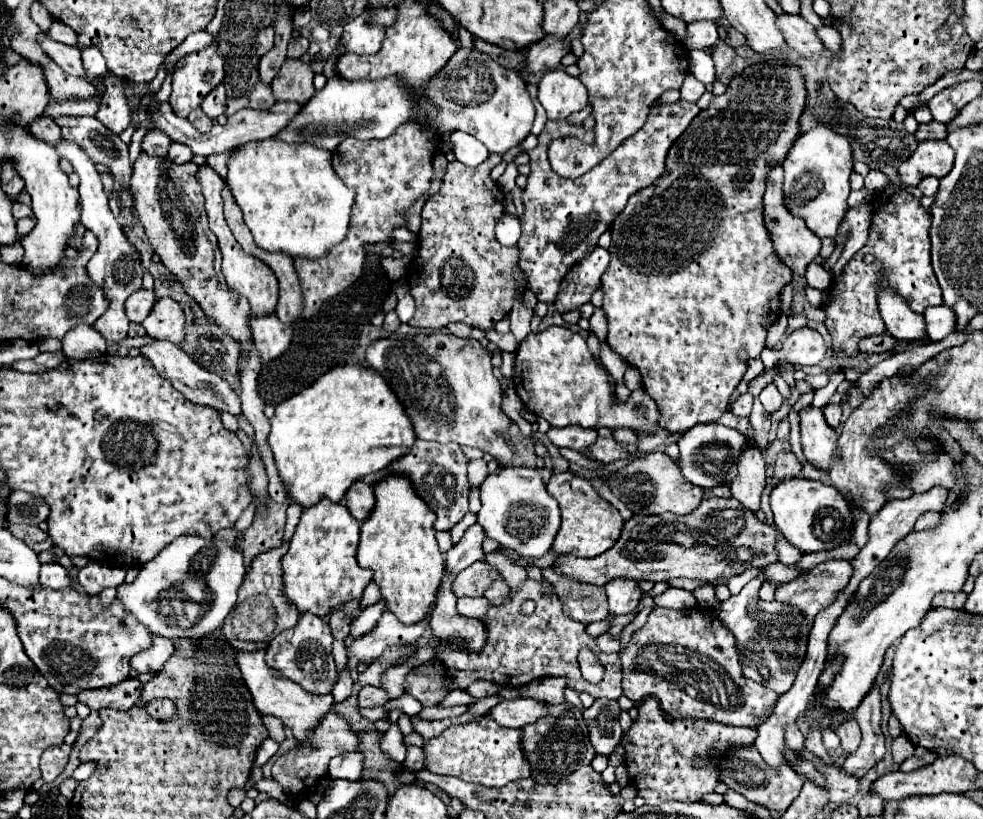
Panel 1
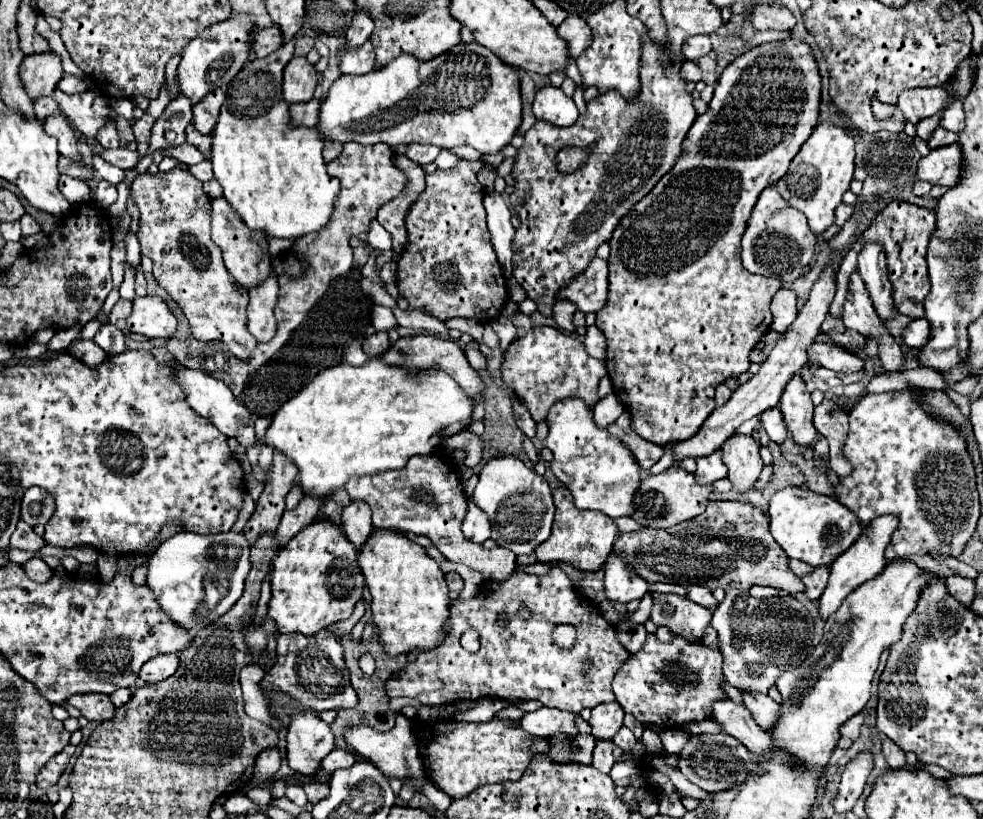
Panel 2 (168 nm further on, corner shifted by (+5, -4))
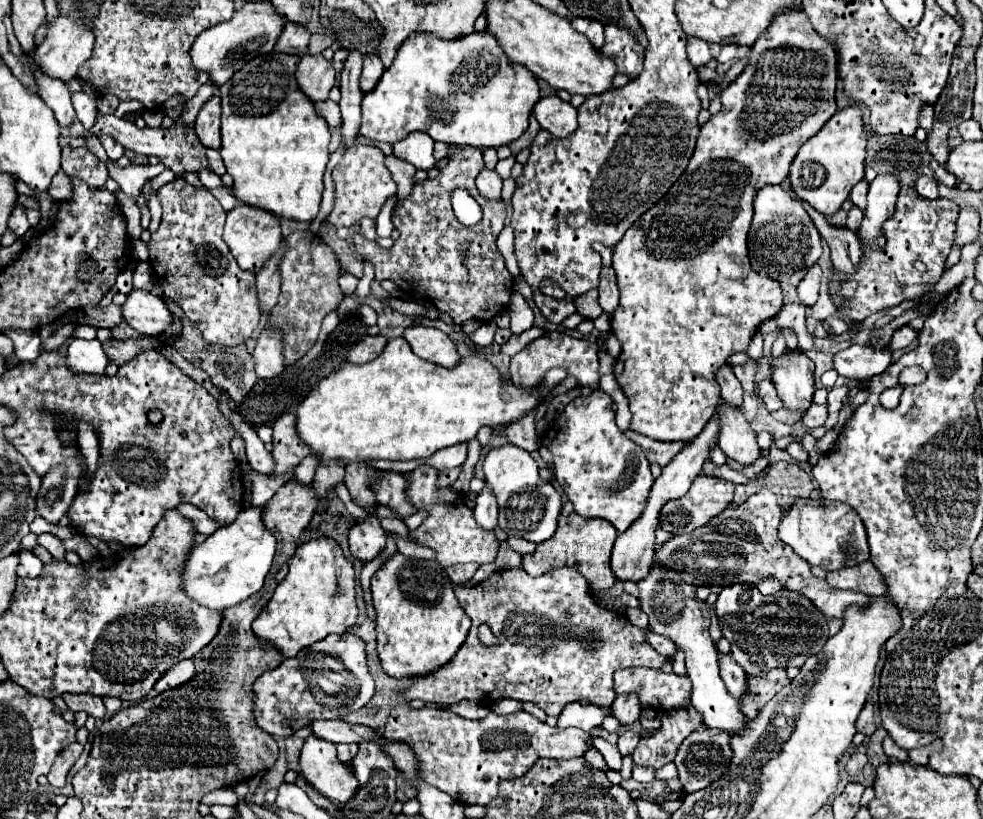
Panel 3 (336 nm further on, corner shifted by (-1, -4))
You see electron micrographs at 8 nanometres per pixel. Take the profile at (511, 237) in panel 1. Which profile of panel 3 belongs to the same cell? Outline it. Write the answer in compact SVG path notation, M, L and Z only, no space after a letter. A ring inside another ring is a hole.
M484 168L478 176L476 176L476 186L480 190L480 194L484 198L500 198L500 190L502 190L502 178L498 176L496 170L488 170Z

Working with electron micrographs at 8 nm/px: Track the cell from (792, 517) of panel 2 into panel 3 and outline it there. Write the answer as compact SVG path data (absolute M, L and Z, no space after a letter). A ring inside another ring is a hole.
M800 498L790 508L788 516L782 520L778 534L780 534L780 540L792 546L792 550L800 558L804 558L810 566L820 566L828 572L840 570L846 566L858 566L866 562L870 556L868 536L860 516L856 516L856 512L848 508L848 504L840 504L836 500L830 502L824 498L820 500Z

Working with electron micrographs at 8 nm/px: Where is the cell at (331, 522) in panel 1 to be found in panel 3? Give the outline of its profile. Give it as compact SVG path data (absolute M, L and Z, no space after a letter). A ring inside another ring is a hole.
M318 538L298 546L288 566L288 576L278 584L266 608L252 622L254 636L276 648L282 658L292 658L330 634L342 636L358 618L354 594L356 574L352 564L342 556L342 548L332 538Z

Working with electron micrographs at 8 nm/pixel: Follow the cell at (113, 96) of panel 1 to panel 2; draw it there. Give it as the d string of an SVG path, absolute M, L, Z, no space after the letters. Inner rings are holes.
M108 120L96 134L96 140L104 146L104 148L118 148L120 140L118 140L118 132L116 132L116 122Z

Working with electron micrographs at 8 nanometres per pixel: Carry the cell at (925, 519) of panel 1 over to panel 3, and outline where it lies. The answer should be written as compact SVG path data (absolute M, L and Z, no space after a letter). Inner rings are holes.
M812 404L806 412L804 412L804 416L802 416L802 424L806 426L806 428L816 428L816 426L822 426L824 424L824 420L826 420L826 416L828 416L828 410L826 410L826 404Z

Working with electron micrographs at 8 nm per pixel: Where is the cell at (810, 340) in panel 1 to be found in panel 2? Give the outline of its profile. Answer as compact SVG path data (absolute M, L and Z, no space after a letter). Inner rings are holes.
M814 342L808 346L808 360L810 362L818 362L824 368L836 370L836 372L856 372L864 368L864 362L860 360L860 356L846 352L840 346L834 344L820 344Z

